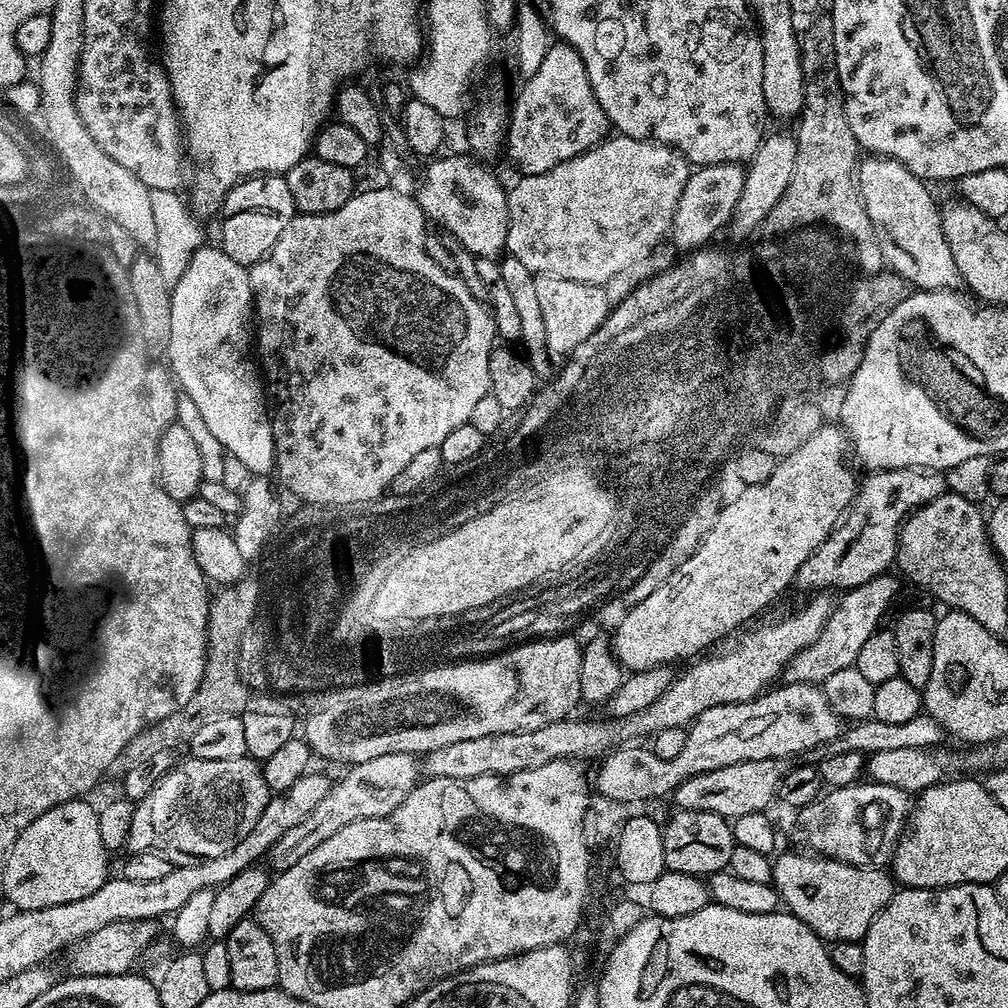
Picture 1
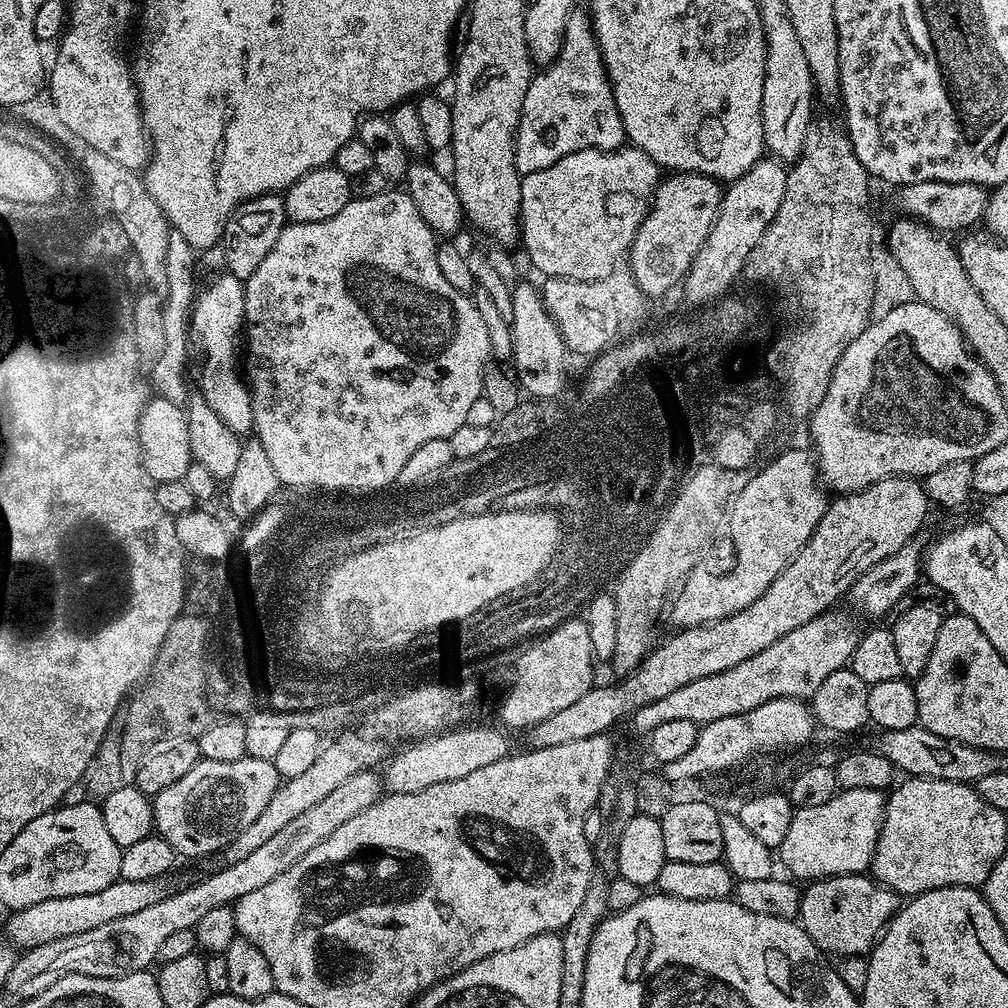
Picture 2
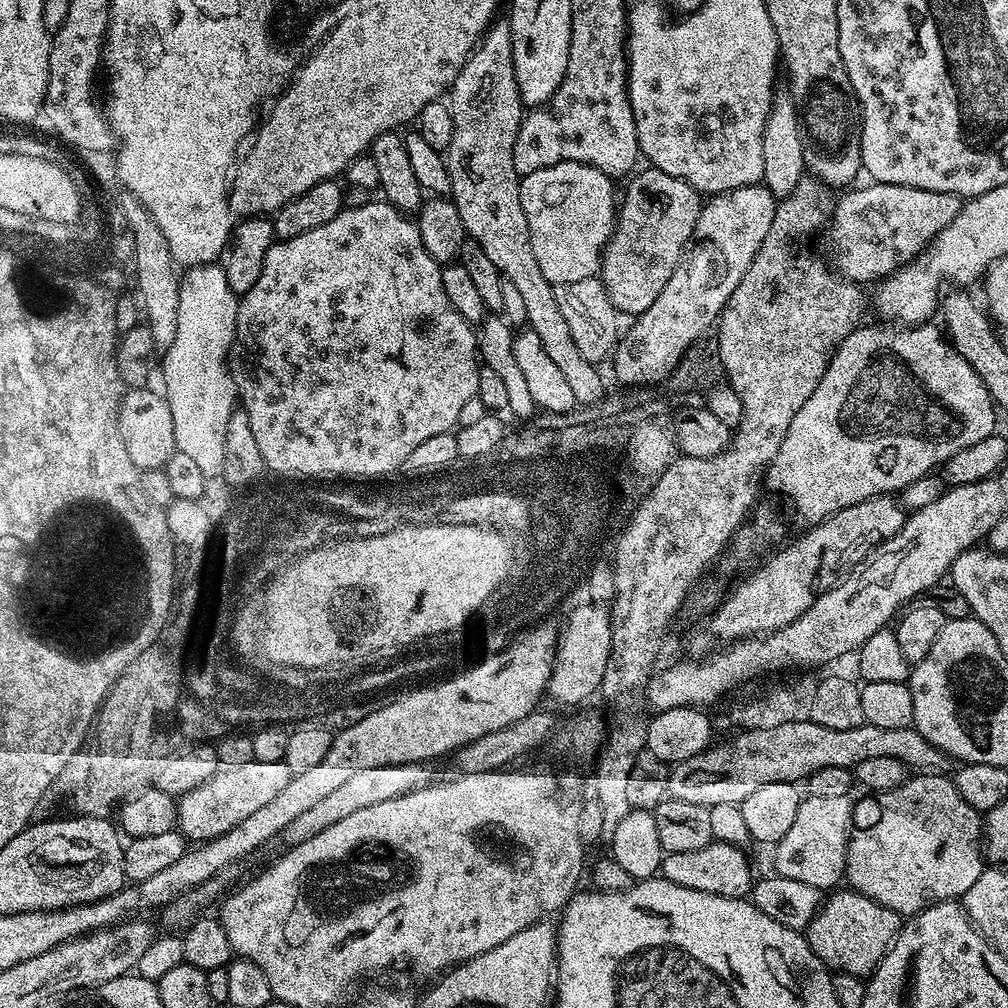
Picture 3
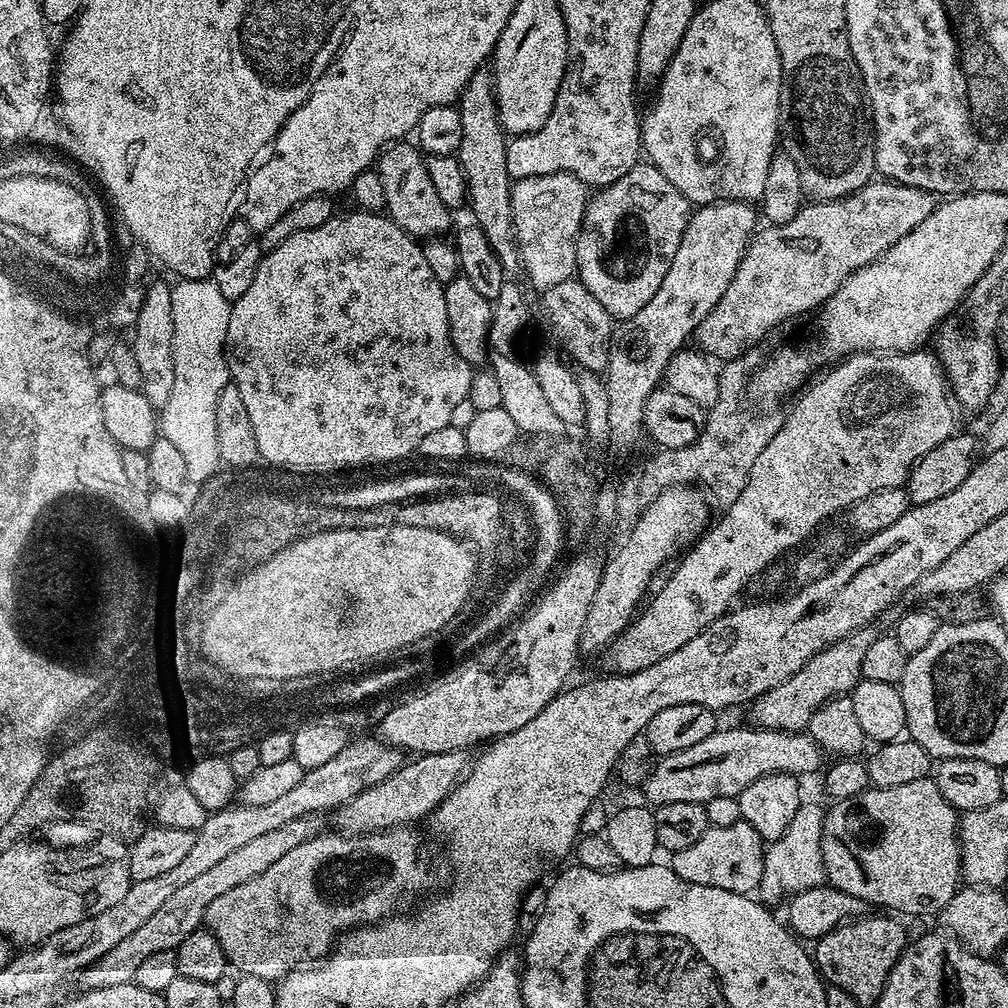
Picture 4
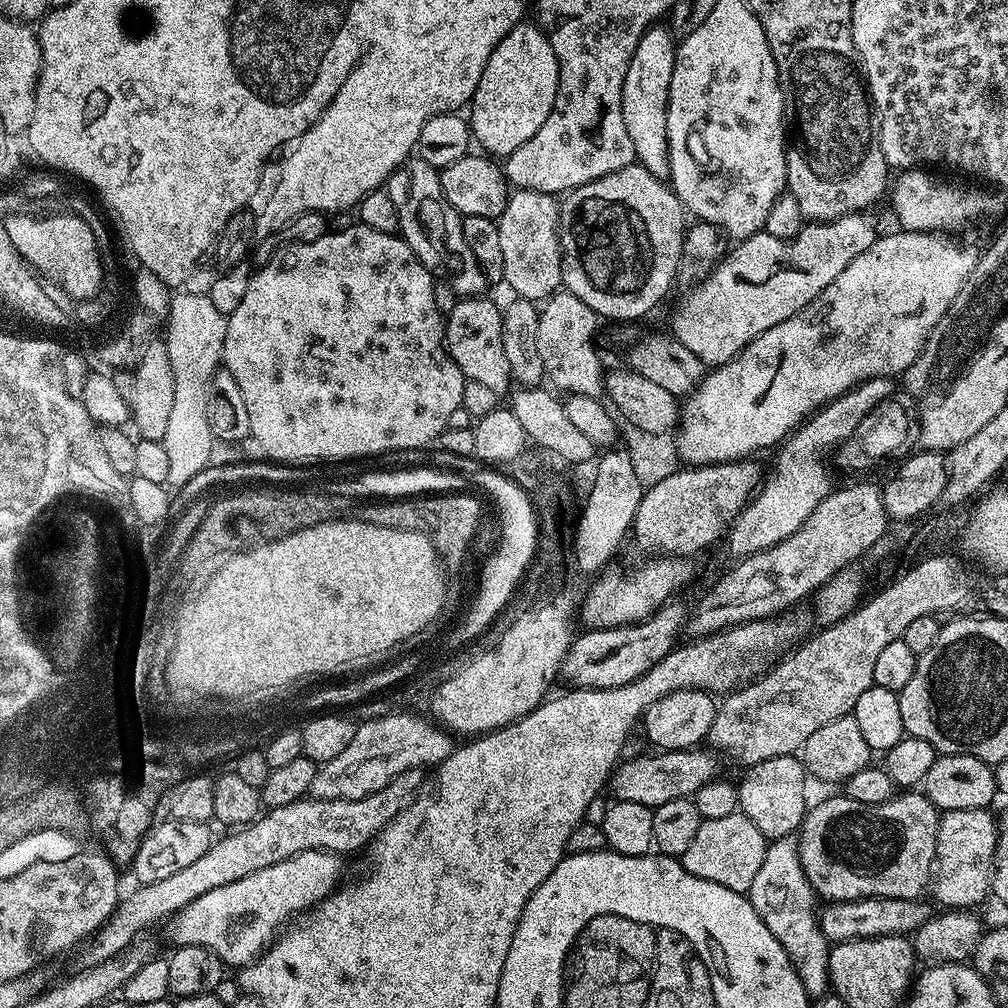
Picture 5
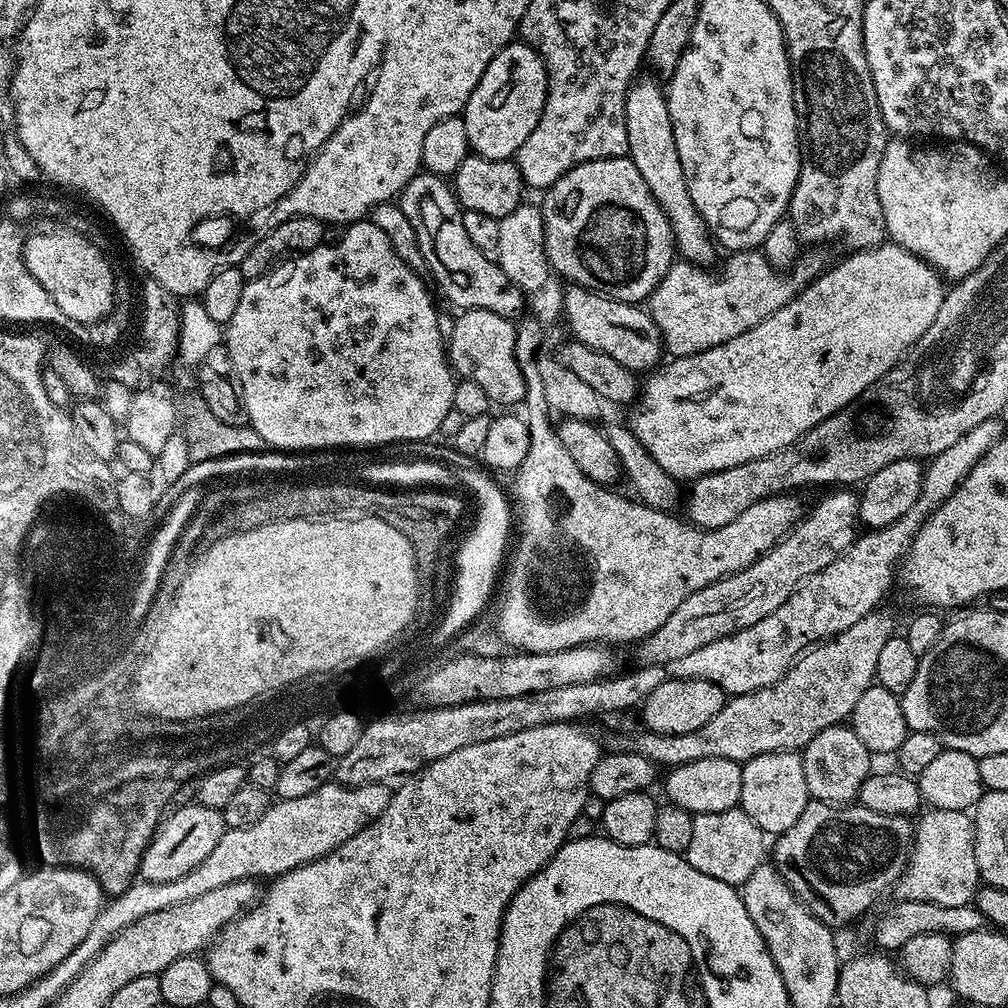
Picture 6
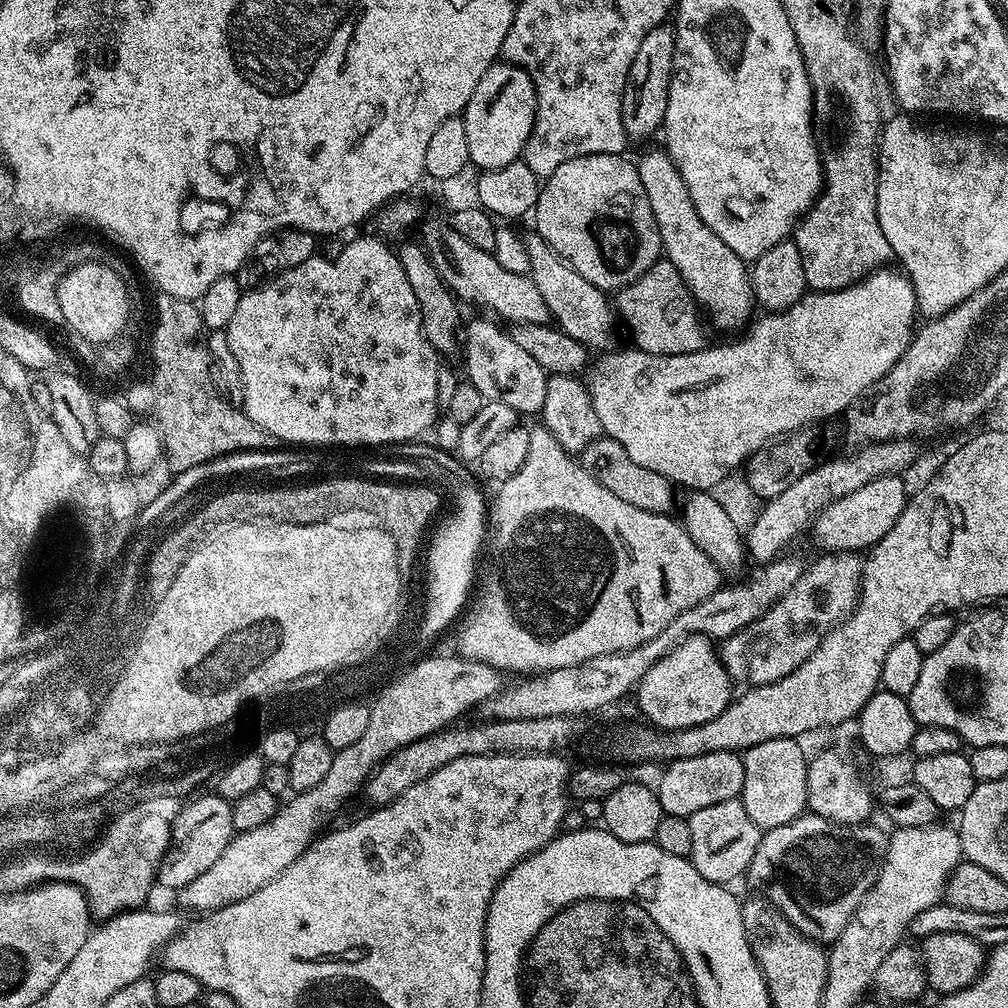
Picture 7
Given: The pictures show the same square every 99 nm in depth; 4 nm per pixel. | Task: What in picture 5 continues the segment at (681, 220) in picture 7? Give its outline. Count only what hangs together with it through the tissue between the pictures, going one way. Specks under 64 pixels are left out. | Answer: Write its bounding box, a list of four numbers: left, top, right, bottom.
[622,22,677,178]

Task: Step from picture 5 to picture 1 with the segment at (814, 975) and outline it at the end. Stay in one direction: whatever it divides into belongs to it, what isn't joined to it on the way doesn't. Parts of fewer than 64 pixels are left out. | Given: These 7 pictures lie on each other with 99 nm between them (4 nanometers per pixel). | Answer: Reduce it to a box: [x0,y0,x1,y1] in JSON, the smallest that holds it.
[795,782,910,868]

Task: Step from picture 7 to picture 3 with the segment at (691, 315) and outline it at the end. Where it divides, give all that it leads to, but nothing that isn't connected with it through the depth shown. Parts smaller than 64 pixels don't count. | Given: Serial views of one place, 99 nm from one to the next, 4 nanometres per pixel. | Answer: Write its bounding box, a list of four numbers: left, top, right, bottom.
[830,182,962,282]

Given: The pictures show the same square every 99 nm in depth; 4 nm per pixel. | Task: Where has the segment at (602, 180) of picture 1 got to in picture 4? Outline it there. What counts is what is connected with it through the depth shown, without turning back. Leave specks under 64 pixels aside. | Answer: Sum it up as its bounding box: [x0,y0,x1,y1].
[510,172,590,290]

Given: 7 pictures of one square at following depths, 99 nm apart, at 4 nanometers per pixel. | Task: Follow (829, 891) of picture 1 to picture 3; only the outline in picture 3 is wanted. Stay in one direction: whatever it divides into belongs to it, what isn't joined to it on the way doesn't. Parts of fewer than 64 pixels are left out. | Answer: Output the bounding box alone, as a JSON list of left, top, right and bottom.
[806,891,902,978]

